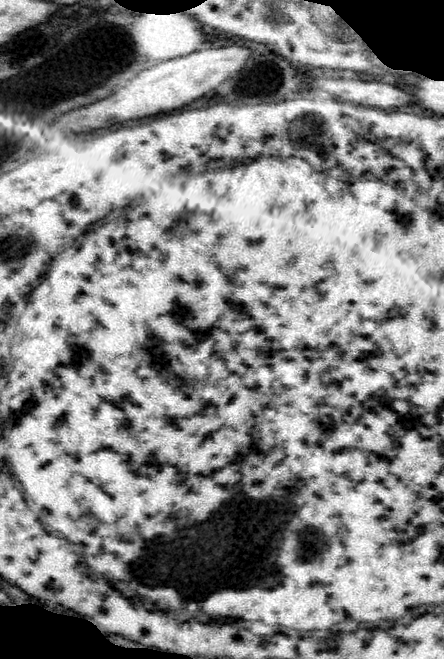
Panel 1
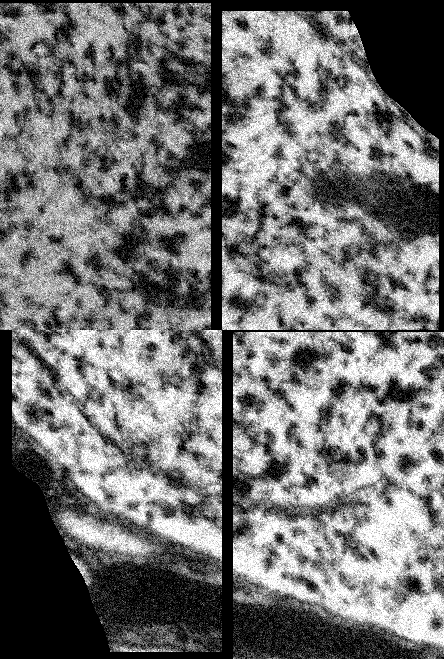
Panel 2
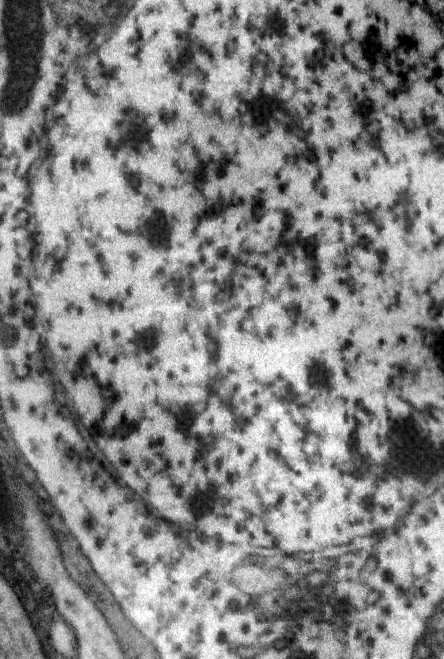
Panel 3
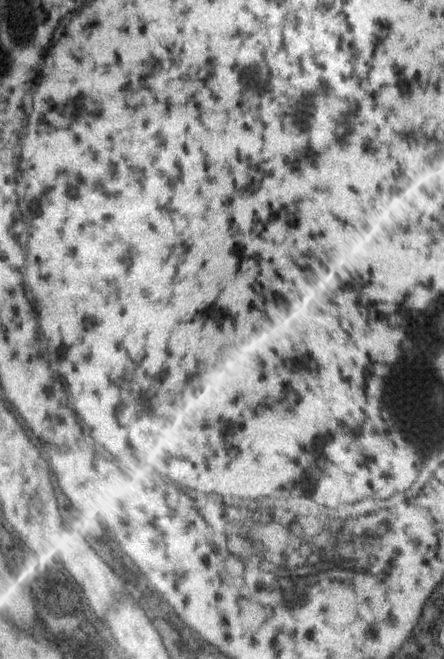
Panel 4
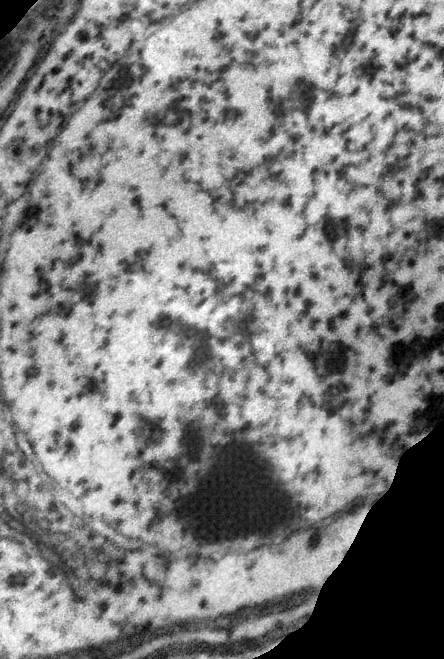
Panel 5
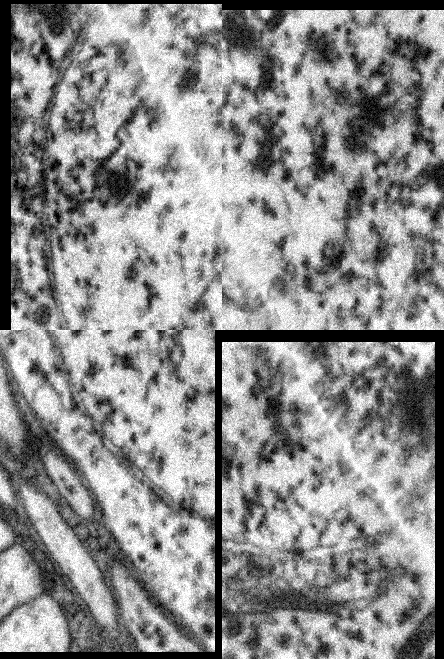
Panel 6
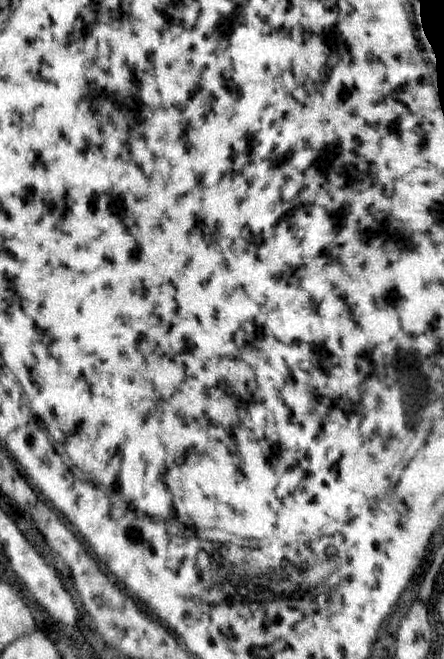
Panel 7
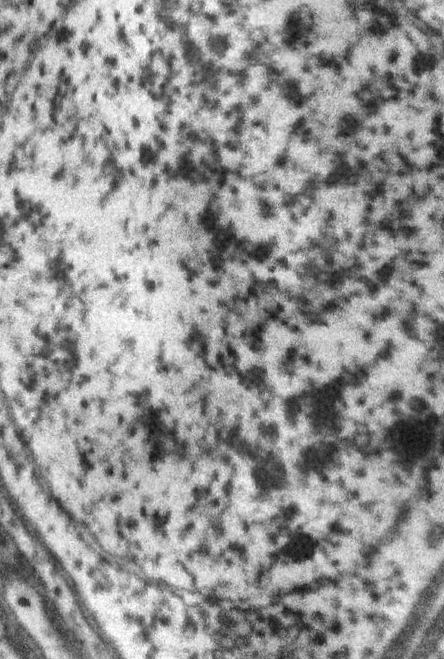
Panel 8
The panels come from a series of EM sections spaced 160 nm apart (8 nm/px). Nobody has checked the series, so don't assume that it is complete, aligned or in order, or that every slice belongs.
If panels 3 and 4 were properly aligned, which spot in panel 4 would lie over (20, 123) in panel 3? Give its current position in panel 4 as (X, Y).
(18, 95)

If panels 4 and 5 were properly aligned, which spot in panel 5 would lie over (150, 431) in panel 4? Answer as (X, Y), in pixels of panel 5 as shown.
(49, 333)

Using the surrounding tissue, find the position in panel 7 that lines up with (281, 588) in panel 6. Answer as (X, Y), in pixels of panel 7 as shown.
(263, 577)

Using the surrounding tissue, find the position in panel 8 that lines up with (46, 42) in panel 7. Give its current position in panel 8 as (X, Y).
(78, 83)

